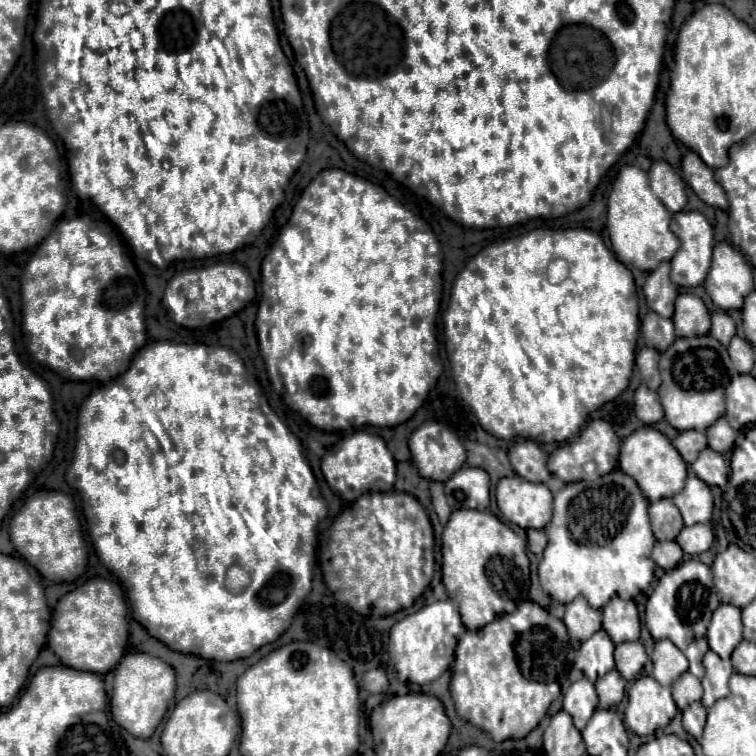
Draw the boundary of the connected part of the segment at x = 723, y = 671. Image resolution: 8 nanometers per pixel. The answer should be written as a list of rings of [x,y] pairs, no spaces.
[[[707,651],[705,659],[703,659],[703,665],[707,669],[707,679],[713,683],[713,691],[715,691],[715,697],[721,699],[721,697],[727,697],[729,695],[729,677],[733,673],[733,667],[731,667],[731,661],[723,661],[719,659],[719,655],[715,655],[713,651]]]

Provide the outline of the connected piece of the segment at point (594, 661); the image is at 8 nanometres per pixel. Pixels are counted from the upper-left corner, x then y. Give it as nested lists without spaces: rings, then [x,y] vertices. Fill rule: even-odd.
[[[601,629],[595,635],[591,635],[587,641],[581,643],[577,657],[575,657],[575,667],[585,673],[587,679],[595,683],[595,679],[603,677],[607,671],[615,667],[613,663],[613,643],[609,635]]]

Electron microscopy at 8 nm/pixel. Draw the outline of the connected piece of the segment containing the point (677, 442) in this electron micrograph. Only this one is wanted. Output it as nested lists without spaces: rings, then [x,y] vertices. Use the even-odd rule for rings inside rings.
[[[681,431],[673,439],[673,445],[687,463],[693,463],[697,459],[699,451],[703,451],[703,447],[707,447],[707,437],[701,431]]]

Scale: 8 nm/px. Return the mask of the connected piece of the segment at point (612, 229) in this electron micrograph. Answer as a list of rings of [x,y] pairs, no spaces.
[[[625,165],[609,193],[607,199],[607,229],[615,255],[619,261],[635,265],[641,271],[653,271],[663,261],[671,261],[679,249],[679,239],[675,239],[669,229],[671,213],[665,205],[653,195],[649,187],[649,177],[635,165]]]

